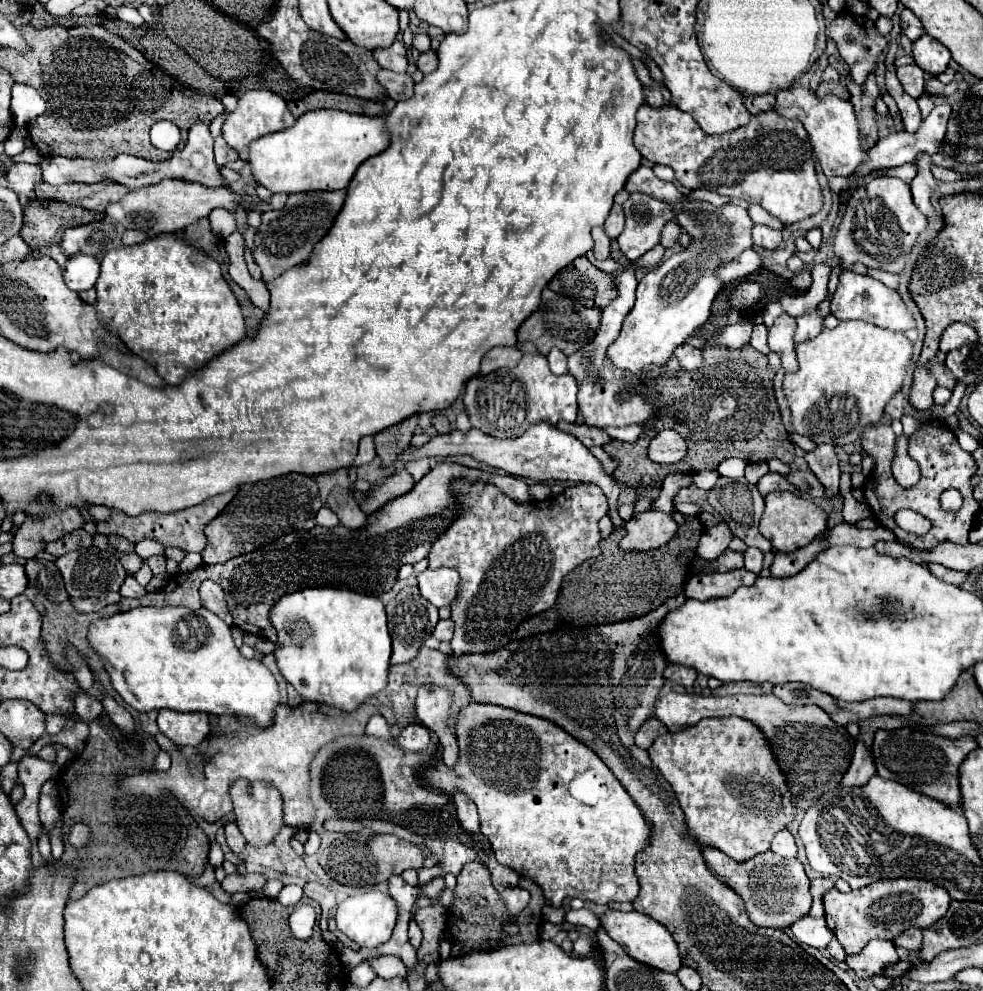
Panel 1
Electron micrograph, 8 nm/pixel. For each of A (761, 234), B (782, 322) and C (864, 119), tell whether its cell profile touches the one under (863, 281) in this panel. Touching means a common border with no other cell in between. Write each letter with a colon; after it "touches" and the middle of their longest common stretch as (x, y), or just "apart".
A: apart
B: apart
C: apart

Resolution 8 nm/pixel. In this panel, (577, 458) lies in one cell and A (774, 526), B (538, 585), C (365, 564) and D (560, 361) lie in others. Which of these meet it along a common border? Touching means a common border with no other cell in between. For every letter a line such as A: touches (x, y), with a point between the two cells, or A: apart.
A: apart
B: touches (602, 492)
C: touches (522, 478)
D: apart

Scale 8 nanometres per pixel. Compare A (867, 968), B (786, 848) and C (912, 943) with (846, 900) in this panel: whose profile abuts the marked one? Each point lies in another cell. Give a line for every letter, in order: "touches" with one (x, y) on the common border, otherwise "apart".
A: touches (868, 942)
B: apart
C: touches (907, 930)

